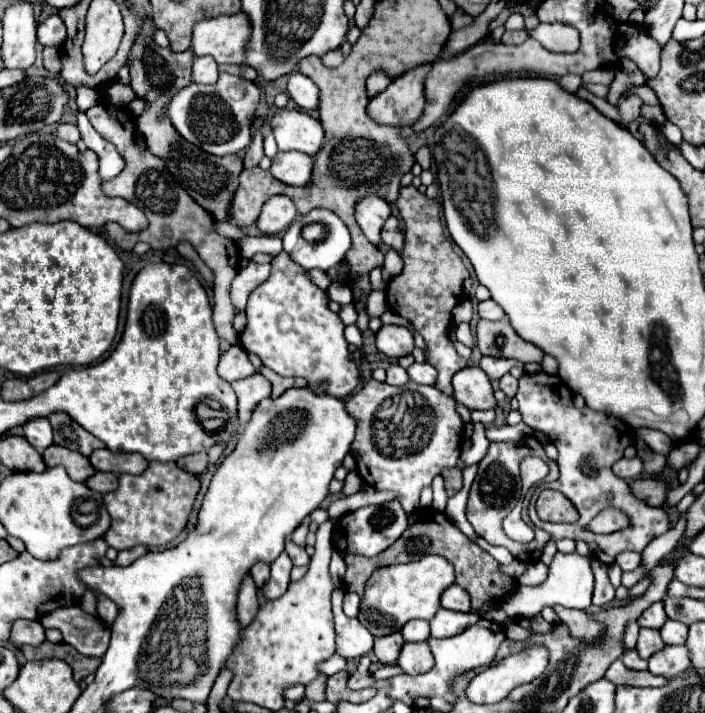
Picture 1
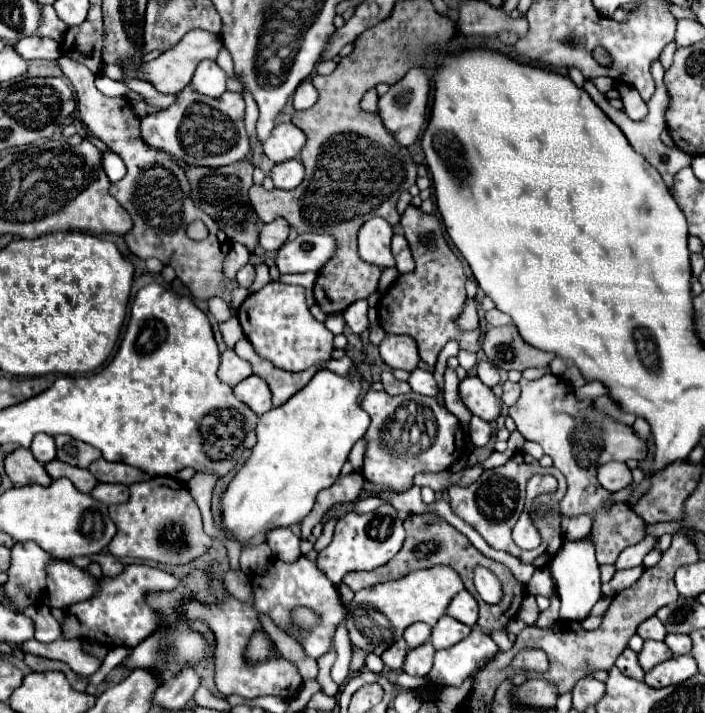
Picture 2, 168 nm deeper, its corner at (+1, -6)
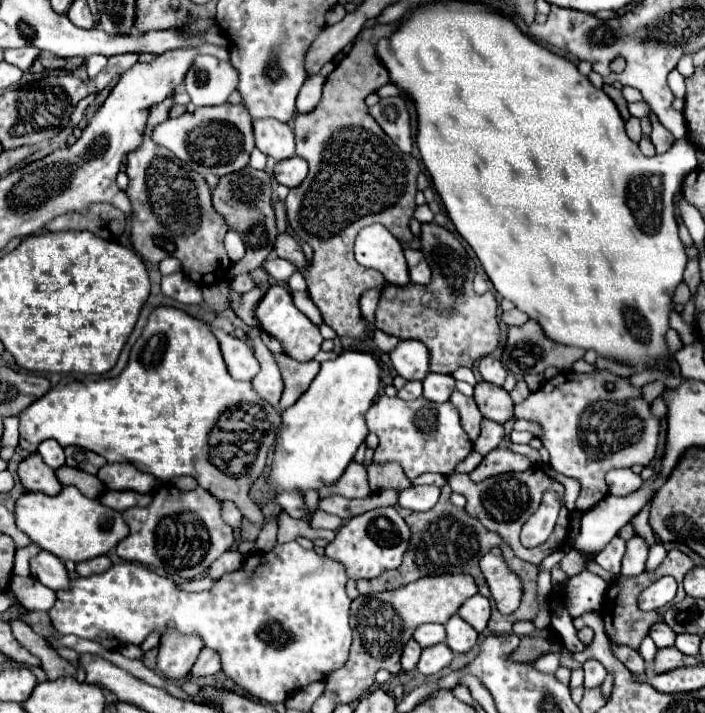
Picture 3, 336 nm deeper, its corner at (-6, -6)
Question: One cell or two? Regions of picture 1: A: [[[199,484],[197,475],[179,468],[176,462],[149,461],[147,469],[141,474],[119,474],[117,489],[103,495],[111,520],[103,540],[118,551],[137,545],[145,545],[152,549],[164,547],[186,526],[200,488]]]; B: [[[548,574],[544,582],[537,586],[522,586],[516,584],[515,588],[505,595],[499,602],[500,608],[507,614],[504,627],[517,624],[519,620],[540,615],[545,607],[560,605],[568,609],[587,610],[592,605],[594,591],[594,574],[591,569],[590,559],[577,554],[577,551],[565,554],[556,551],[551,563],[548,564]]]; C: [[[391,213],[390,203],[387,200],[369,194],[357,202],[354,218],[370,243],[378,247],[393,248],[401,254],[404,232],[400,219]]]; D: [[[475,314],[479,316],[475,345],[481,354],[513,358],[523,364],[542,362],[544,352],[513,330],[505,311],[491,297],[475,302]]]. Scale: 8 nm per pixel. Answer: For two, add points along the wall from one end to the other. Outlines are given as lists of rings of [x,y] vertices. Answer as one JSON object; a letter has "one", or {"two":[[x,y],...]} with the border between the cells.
{"A":"one","B":"one","C":{"two":[[390,214],[380,227],[379,235],[382,245]]},"D":{"two":[[506,317],[495,320],[479,318]]}}

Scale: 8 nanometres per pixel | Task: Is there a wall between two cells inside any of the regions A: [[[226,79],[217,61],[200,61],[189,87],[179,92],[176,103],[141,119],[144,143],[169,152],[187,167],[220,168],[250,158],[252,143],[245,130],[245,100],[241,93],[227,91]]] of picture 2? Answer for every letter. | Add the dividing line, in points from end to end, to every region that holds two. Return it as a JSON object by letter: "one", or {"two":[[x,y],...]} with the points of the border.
{"A":{"two":[[189,87],[196,92],[210,97],[219,97],[226,91]]}}

